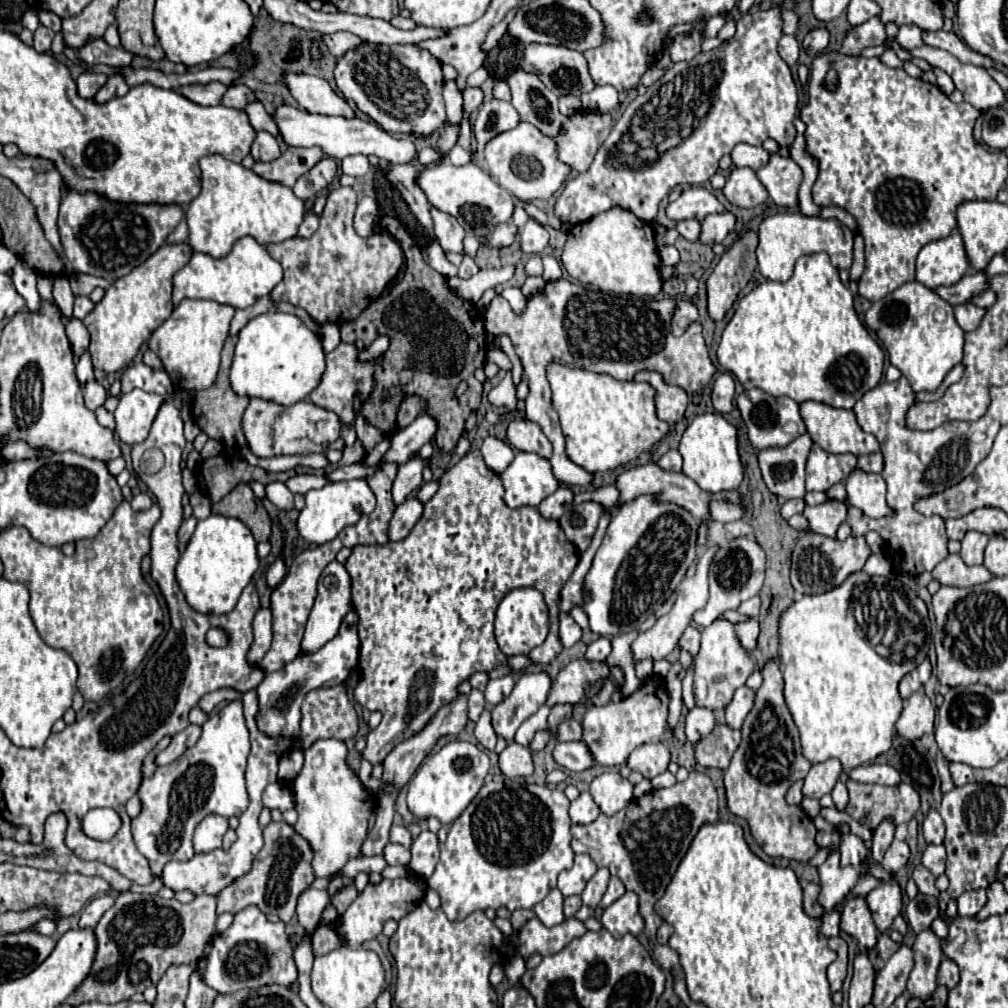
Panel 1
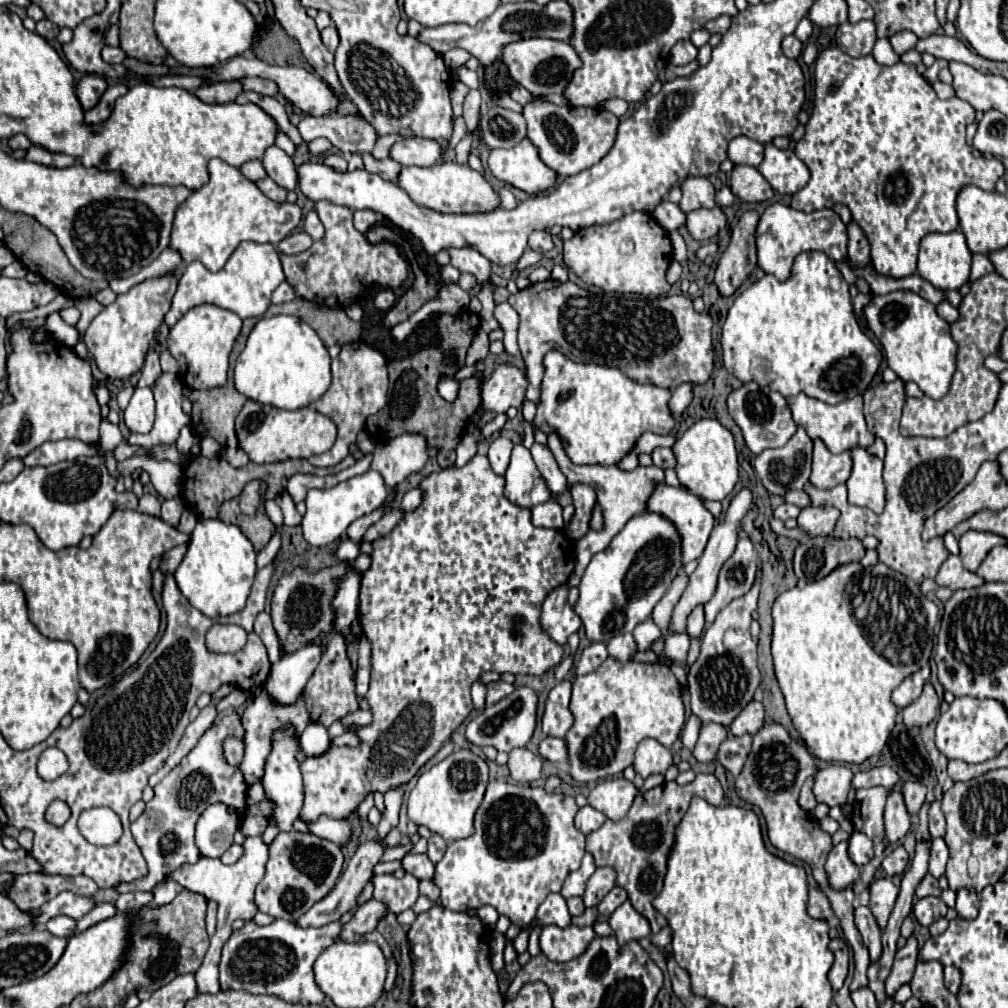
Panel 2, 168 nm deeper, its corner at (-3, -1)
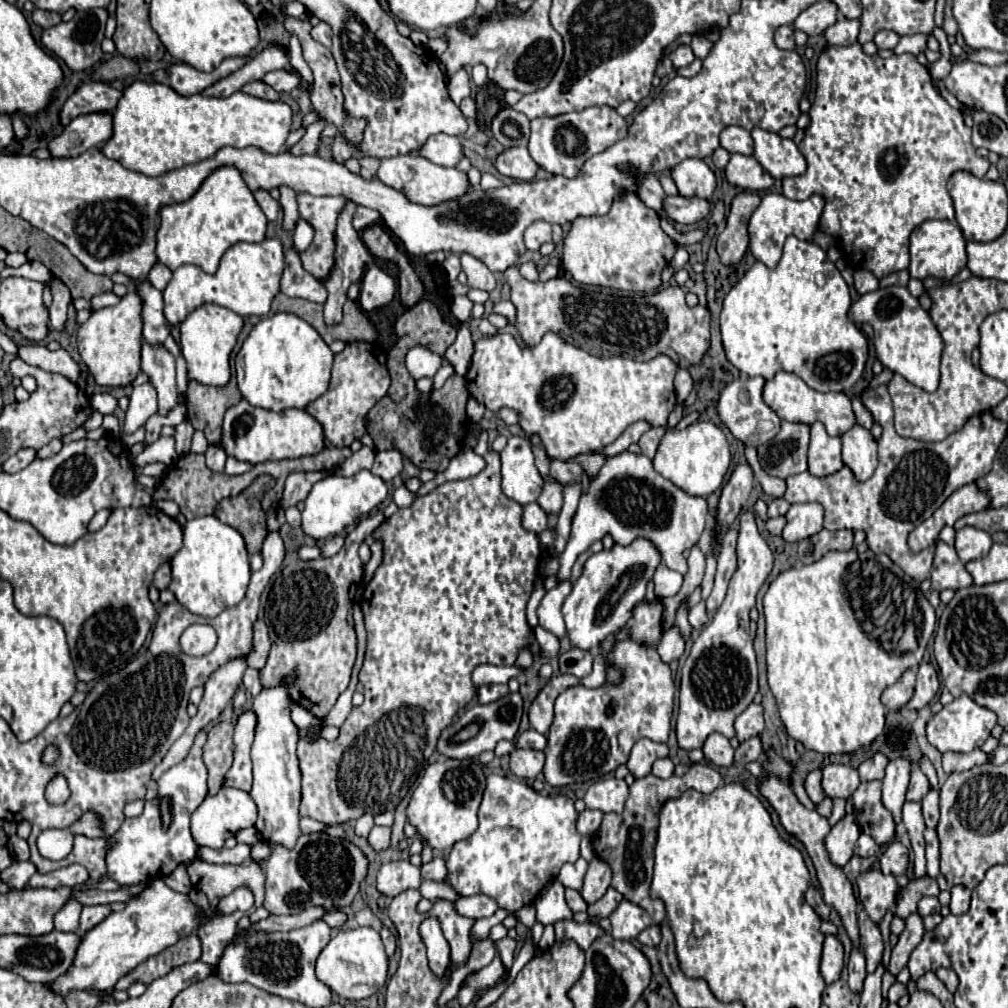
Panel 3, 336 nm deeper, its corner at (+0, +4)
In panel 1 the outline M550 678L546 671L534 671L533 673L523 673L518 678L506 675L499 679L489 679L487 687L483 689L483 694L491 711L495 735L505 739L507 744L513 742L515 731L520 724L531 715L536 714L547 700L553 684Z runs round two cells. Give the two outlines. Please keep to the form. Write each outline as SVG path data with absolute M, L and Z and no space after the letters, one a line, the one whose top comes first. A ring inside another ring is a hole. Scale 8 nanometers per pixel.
M546 671L523 673L514 684L512 694L490 709L495 735L513 742L515 731L525 719L538 712L549 696L552 679Z
M510 675L500 677L499 679L489 679L487 687L483 689L484 698L486 699L489 709L499 705L512 694L516 678Z

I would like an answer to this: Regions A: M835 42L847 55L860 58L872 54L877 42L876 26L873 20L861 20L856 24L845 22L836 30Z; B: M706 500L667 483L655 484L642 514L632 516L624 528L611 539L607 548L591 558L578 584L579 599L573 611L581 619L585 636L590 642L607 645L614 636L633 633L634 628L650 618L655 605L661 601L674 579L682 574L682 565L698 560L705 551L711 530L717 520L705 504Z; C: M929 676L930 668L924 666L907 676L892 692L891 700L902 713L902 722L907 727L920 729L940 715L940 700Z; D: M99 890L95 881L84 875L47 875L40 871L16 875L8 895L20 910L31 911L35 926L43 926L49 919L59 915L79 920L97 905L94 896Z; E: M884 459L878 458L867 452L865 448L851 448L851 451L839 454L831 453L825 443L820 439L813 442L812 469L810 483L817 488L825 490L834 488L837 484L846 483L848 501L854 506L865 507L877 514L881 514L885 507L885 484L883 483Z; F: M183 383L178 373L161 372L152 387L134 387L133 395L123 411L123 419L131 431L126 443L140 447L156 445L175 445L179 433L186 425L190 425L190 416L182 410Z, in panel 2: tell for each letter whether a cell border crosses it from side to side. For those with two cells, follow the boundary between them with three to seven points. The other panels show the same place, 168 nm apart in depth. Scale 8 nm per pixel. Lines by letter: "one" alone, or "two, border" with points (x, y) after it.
A: one
B: two, border (643, 511), (658, 513), (673, 525), (681, 545), (682, 564)
C: two, border (928, 681), (923, 685), (921, 693), (900, 711)
D: two, border (93, 896), (64, 890), (31, 911)
E: two, border (850, 451), (851, 469), (846, 482)
F: two, border (152, 387), (151, 390), (155, 402), (152, 428), (144, 433), (131, 432)

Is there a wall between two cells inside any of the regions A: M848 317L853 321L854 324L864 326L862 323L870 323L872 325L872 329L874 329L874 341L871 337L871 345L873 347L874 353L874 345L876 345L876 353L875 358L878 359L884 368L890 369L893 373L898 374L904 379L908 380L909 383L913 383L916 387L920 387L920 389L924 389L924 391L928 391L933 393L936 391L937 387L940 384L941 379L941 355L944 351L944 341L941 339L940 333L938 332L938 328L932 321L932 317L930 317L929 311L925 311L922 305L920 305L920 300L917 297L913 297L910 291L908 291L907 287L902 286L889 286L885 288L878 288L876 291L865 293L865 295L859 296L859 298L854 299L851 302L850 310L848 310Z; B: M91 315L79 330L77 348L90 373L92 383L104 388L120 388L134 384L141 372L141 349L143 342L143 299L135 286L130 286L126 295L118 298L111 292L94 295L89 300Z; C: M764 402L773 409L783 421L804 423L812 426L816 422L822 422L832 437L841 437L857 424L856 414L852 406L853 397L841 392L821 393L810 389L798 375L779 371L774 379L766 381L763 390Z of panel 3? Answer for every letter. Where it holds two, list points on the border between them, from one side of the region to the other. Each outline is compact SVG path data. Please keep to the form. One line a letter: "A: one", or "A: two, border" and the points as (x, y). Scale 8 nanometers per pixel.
A: one
B: two, border (120, 298), (115, 304), (91, 311)
C: one

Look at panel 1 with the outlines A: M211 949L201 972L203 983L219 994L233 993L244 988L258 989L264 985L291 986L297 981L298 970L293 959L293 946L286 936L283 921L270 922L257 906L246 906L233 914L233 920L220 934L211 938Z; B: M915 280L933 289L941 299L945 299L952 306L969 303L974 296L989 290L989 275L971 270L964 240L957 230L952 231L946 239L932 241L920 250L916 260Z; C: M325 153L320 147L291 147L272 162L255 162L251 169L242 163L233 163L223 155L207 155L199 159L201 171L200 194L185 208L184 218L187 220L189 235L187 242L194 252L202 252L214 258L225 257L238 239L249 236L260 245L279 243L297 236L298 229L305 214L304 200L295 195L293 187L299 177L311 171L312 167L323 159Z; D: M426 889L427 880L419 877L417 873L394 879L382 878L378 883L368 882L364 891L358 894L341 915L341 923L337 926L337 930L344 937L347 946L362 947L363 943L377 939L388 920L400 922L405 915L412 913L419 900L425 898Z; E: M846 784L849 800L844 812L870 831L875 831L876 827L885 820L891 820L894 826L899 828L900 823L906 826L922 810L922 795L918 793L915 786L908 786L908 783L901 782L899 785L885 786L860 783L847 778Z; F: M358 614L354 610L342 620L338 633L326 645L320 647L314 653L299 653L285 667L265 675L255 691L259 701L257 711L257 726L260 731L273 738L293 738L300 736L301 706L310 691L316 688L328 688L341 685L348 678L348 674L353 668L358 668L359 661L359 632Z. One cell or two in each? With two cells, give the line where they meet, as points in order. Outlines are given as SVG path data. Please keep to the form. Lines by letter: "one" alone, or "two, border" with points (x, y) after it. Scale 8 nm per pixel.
A: one
B: two, border (971, 271), (967, 272), (957, 282), (948, 286), (936, 286), (933, 290)
C: two, border (251, 170), (268, 180), (281, 182), (292, 188)
D: one
E: one
F: one

